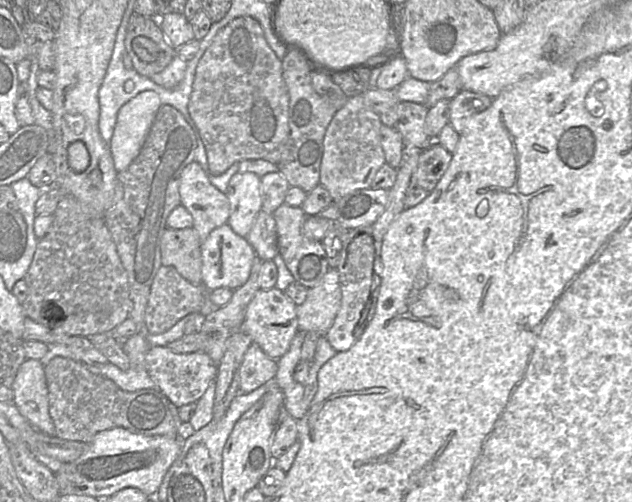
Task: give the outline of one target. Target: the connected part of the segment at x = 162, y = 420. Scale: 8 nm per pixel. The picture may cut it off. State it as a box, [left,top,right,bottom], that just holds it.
[44,357,194,443]

